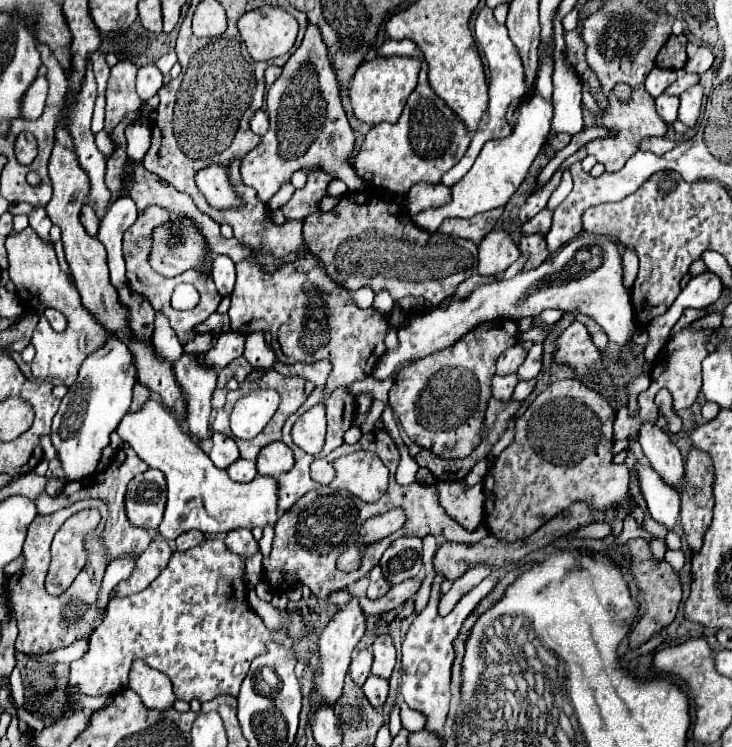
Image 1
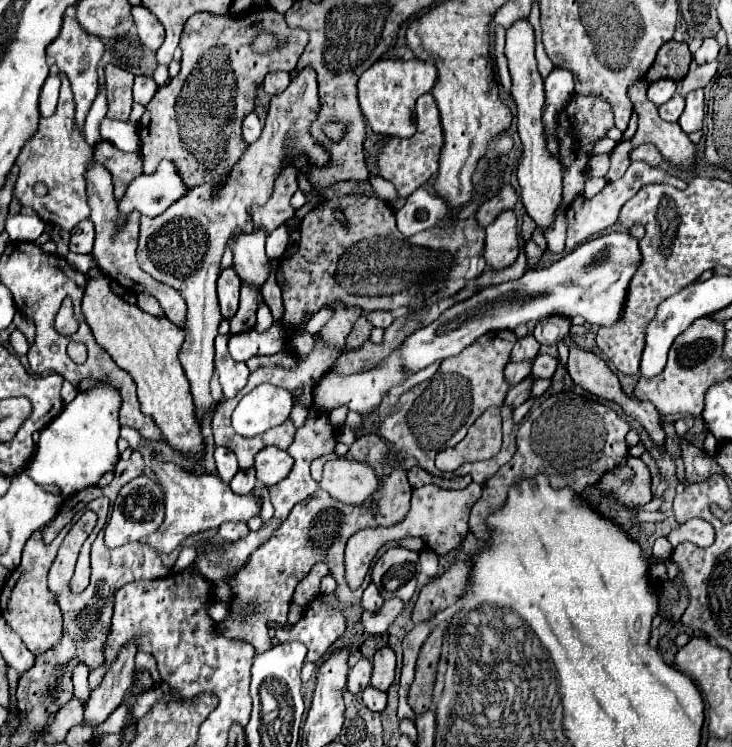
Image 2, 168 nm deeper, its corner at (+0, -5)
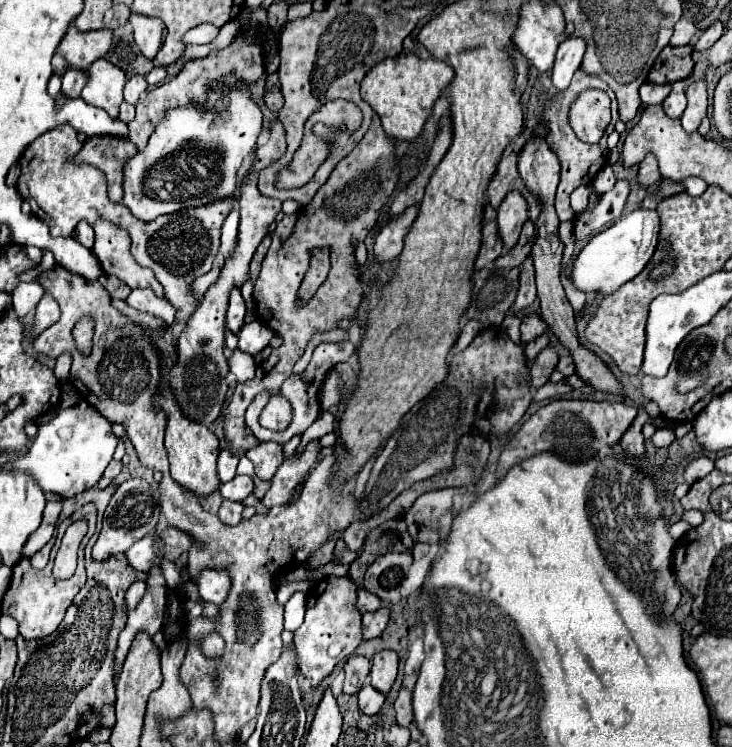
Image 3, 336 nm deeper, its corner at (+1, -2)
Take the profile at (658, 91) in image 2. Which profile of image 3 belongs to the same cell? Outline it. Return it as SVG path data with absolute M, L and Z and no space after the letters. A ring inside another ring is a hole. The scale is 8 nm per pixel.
M644 83L640 87L640 99L644 105L660 105L670 93L670 83L656 85L656 83Z

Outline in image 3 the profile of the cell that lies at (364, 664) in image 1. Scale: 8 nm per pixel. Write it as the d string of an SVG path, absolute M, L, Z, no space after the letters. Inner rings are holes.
M350 657L344 663L344 671L346 671L346 681L344 681L344 693L352 695L358 693L370 673L370 661L366 657Z

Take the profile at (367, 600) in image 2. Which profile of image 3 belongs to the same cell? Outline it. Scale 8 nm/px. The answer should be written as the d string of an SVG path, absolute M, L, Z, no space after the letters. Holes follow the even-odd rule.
M360 589L358 591L358 601L356 601L356 607L360 613L368 613L368 611L376 611L380 609L380 599L376 595L372 595L370 591L366 589Z

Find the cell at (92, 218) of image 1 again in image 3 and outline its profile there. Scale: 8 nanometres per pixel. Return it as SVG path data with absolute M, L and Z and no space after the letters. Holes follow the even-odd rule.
M80 221L72 233L72 239L78 241L80 245L84 245L86 249L92 249L94 245L94 231L92 231L92 225L88 221Z

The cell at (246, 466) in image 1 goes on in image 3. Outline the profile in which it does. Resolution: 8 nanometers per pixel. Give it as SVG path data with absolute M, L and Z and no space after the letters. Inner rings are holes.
M236 475L232 481L220 485L220 493L228 501L242 501L254 489L254 481L248 475Z

